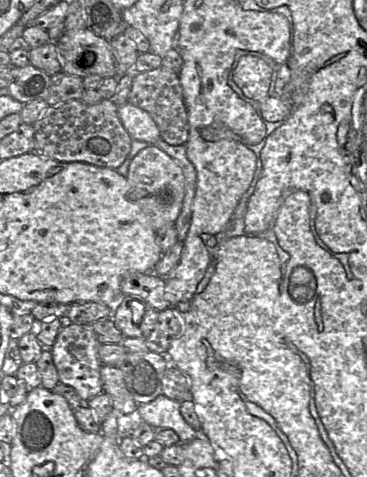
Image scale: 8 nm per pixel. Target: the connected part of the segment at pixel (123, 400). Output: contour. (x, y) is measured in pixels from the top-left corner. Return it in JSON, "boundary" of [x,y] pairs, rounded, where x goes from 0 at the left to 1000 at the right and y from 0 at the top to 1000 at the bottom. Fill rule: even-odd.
{"boundary":[[[278,765],[281,822],[297,828],[308,857],[330,872],[371,872],[376,845],[351,822],[332,778],[316,767]]]}

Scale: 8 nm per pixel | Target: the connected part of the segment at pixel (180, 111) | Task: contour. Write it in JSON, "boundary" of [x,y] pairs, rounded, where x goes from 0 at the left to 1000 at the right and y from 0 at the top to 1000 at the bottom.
{"boundary":[[[439,138],[373,153],[362,166],[349,214],[409,239],[436,273],[439,289],[458,302],[507,302],[515,287],[512,239],[482,151]]]}

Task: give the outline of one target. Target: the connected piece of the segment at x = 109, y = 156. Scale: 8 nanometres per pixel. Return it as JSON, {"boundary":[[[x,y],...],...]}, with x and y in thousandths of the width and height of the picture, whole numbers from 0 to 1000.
{"boundary":[[[221,208],[134,220],[87,260],[95,321],[169,340],[229,340],[278,352],[319,354],[346,331],[357,296],[335,264],[322,222],[300,208],[234,218]]]}

